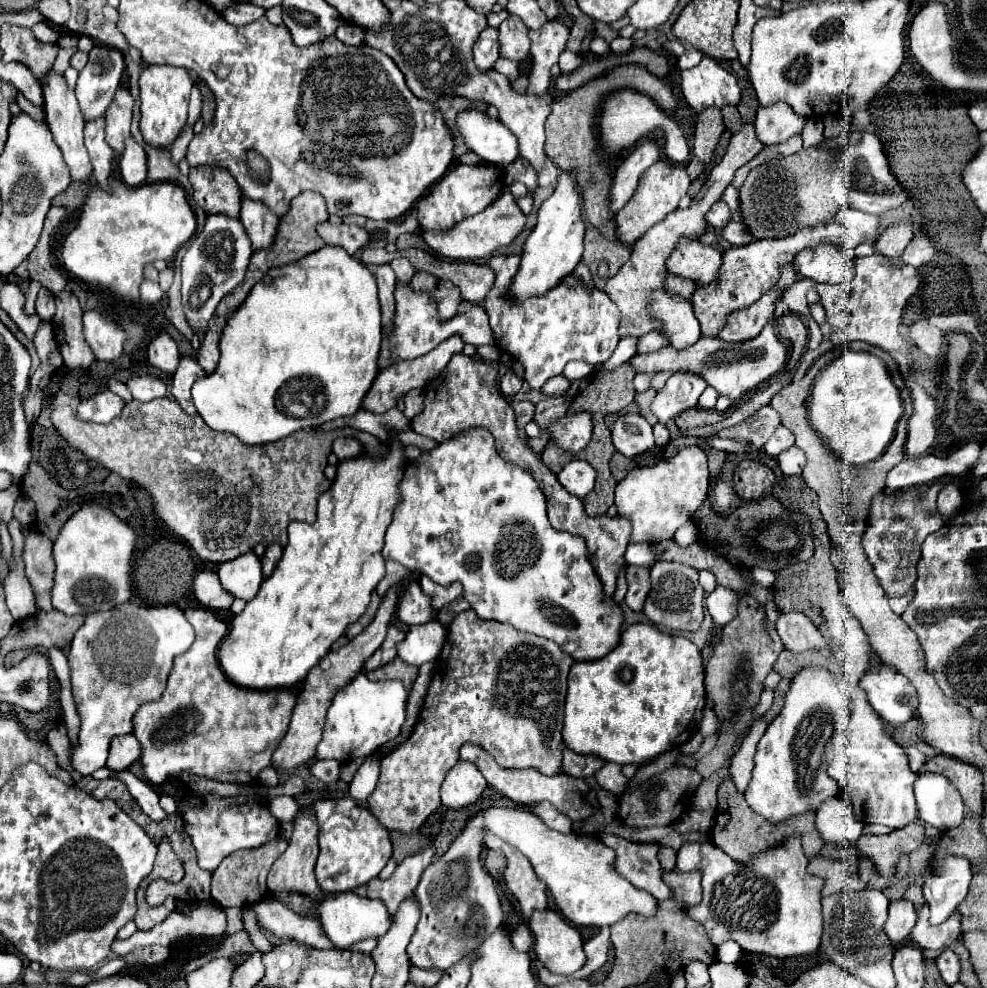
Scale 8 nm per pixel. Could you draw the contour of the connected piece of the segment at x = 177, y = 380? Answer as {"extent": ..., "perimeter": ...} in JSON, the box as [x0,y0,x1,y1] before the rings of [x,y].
{"extent":[172,357,206,415],"perimeter":[[[180,357],[180,363],[178,363],[178,369],[174,371],[172,375],[172,395],[176,397],[176,401],[180,403],[180,407],[188,413],[188,415],[194,415],[196,409],[194,409],[194,403],[192,403],[192,395],[190,395],[190,389],[192,389],[192,383],[196,379],[202,379],[206,373],[202,371],[202,367],[198,365],[196,359],[192,357]]]}

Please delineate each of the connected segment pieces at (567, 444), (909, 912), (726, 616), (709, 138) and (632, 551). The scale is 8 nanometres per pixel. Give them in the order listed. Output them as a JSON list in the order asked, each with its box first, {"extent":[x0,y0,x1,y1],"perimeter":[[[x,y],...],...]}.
[{"extent":[550,413,592,453],"perimeter":[[[574,413],[574,415],[562,415],[552,427],[550,427],[550,441],[554,441],[564,451],[578,453],[586,447],[590,441],[592,431],[592,419],[590,413]]]},{"extent":[884,899,916,945],"perimeter":[[[896,899],[890,903],[888,919],[884,923],[884,931],[894,945],[902,943],[910,935],[914,923],[916,923],[916,911],[914,911],[912,901]]]},{"extent":[706,585,738,627],"perimeter":[[[718,585],[708,597],[706,597],[706,609],[712,615],[714,623],[718,627],[724,627],[726,623],[730,623],[738,611],[736,611],[736,595],[734,591]]]},{"extent":[686,107,724,179],"perimeter":[[[710,107],[698,115],[696,131],[694,131],[694,145],[692,145],[694,159],[690,159],[686,165],[690,179],[696,179],[704,171],[704,167],[710,163],[714,147],[722,135],[722,131],[724,131],[724,123],[722,123],[720,109]]]},{"extent":[624,543,658,565],"perimeter":[[[630,543],[626,547],[626,553],[624,553],[624,559],[626,559],[626,565],[654,565],[658,563],[658,559],[654,557],[652,553],[652,547],[646,545],[646,543]]]}]

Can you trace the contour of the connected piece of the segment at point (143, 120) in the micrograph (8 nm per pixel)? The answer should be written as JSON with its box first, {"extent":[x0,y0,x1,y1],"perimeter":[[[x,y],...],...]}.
{"extent":[140,65,192,147],"perimeter":[[[148,65],[140,75],[140,133],[144,143],[152,147],[170,147],[176,137],[182,133],[182,127],[188,121],[188,99],[192,89],[192,77],[182,67],[170,65]]]}

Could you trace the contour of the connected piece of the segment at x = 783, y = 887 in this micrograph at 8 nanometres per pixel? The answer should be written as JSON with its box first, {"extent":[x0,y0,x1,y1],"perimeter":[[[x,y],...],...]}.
{"extent":[682,835,822,957],"perimeter":[[[792,835],[784,845],[768,847],[754,857],[750,865],[742,865],[736,859],[730,859],[714,843],[684,843],[682,849],[700,849],[700,861],[696,869],[702,873],[702,901],[686,909],[686,915],[706,929],[710,939],[720,945],[724,941],[736,941],[742,951],[770,955],[770,957],[798,957],[810,955],[818,949],[822,937],[822,879],[806,871],[808,857],[802,851],[802,841],[798,835]]]}

